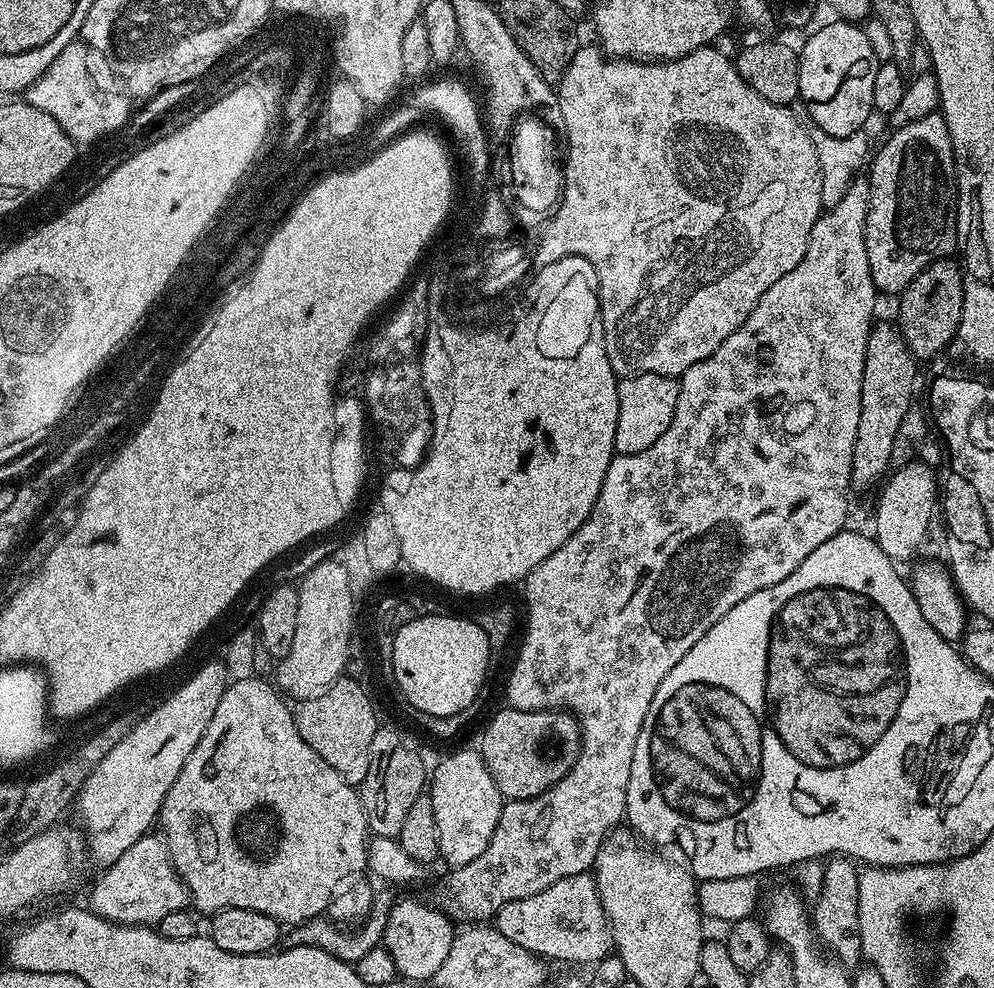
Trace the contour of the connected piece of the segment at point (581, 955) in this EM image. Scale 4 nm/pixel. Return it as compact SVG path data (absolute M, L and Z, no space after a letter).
M591 873L559 879L530 898L508 902L494 917L494 926L504 938L541 958L574 964L595 964L613 949L612 932Z

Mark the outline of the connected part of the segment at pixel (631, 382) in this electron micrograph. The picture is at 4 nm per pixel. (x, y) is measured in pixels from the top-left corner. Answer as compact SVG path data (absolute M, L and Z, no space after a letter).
M637 372L634 376L625 376L616 385L618 390L618 426L614 434L614 449L619 455L638 454L642 450L650 450L662 434L666 434L666 426L674 418L674 410L678 406L680 381L675 376Z

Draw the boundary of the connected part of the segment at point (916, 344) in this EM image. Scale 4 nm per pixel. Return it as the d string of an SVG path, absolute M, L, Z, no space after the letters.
M955 259L934 260L913 278L904 289L900 300L900 322L898 329L917 361L923 362L927 356L936 358L947 349L956 337L962 318L964 301L964 269Z

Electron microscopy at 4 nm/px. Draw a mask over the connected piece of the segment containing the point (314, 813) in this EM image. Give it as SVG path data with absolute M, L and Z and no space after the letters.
M233 679L229 683L228 689L222 694L222 702L218 702L218 710L214 710L214 718L210 718L210 726L206 726L206 734L198 738L194 754L186 758L186 766L182 766L178 778L174 778L174 786L170 786L160 807L158 824L159 827L164 827L163 835L166 837L168 851L172 853L172 865L188 888L191 903L194 908L196 904L197 913L211 914L224 908L241 908L270 914L270 918L280 921L284 926L305 924L308 920L323 917L327 913L334 886L338 886L342 878L363 873L368 866L370 829L368 819L364 817L359 791L347 784L323 758L314 754L310 746L306 746L302 734L298 734L296 717L290 714L285 697L267 679Z

